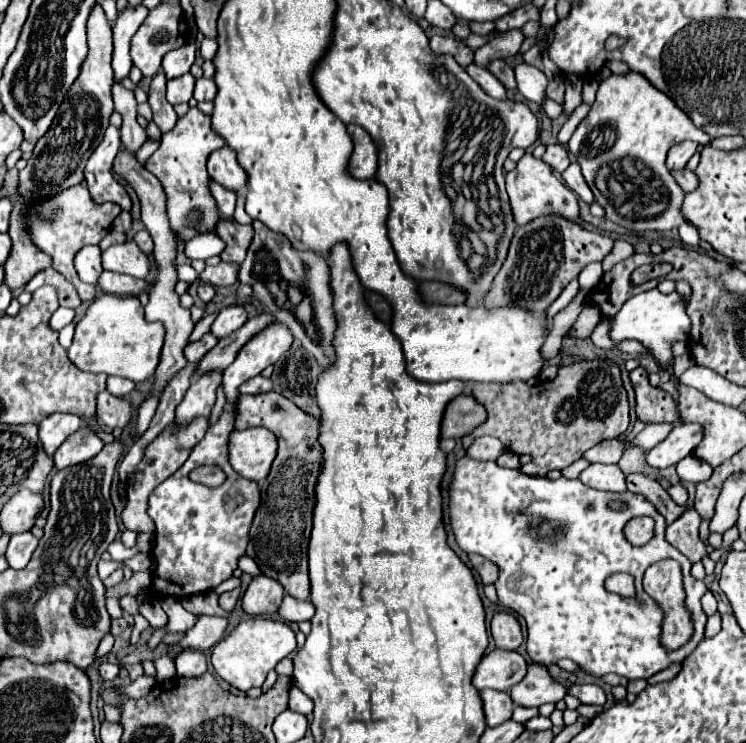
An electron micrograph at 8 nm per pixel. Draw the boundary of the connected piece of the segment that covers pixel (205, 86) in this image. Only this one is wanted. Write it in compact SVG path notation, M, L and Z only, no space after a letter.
M197 79L197 85L195 85L195 99L197 101L213 101L217 95L217 85L213 79Z

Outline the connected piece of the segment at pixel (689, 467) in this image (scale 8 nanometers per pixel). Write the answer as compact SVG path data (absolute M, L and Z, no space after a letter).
M689 455L677 463L677 475L681 477L681 481L701 483L713 475L713 467L709 467L709 463L705 463L703 459Z

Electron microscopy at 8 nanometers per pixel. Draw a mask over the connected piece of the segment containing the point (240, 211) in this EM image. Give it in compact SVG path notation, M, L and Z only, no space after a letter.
M243 195L237 197L237 207L235 207L233 219L235 219L237 223L253 223L253 219L245 213L245 197L243 197Z

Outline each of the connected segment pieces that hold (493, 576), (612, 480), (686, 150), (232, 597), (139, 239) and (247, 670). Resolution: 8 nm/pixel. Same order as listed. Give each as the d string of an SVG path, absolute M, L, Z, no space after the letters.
M469 555L469 561L471 561L471 565L475 567L475 571L479 573L479 577L481 577L481 581L483 581L483 585L489 585L489 583L495 583L497 581L497 567L493 565L493 563L489 563L487 559L483 559L481 555Z
M593 463L579 475L579 481L601 491L627 491L625 475L619 469L619 465L603 465L603 463L595 465Z
M683 141L683 143L677 143L669 149L669 155L667 155L667 167L671 171L675 169L685 169L687 161L693 157L693 153L697 151L697 143L693 141Z
M233 589L233 591L229 591L229 593L223 593L221 597L219 597L219 605L223 607L223 609L227 609L227 611L233 611L235 609L235 605L237 605L237 601L239 601L239 589Z
M143 229L135 235L135 243L139 246L139 249L149 257L151 255L151 251L153 251L154 243L151 237L149 237L149 233L145 233Z
M253 617L247 621L241 621L237 629L233 629L223 641L219 641L213 649L211 663L221 679L225 679L229 685L237 687L239 691L249 691L251 687L261 687L267 673L289 653L293 653L297 647L295 633L287 623L275 621L275 619L263 619Z

